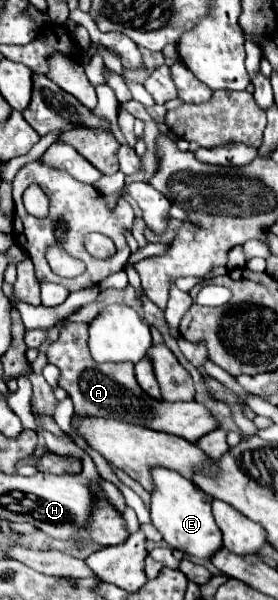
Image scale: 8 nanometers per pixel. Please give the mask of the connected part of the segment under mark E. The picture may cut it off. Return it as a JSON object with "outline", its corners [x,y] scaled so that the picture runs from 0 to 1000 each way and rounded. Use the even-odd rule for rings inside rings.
{"outline":[[[547,778],[554,818],[540,832],[540,858],[554,878],[583,888],[604,912],[698,928],[763,928],[799,912],[799,888],[763,862],[763,828],[727,822],[712,808],[597,778]]]}

